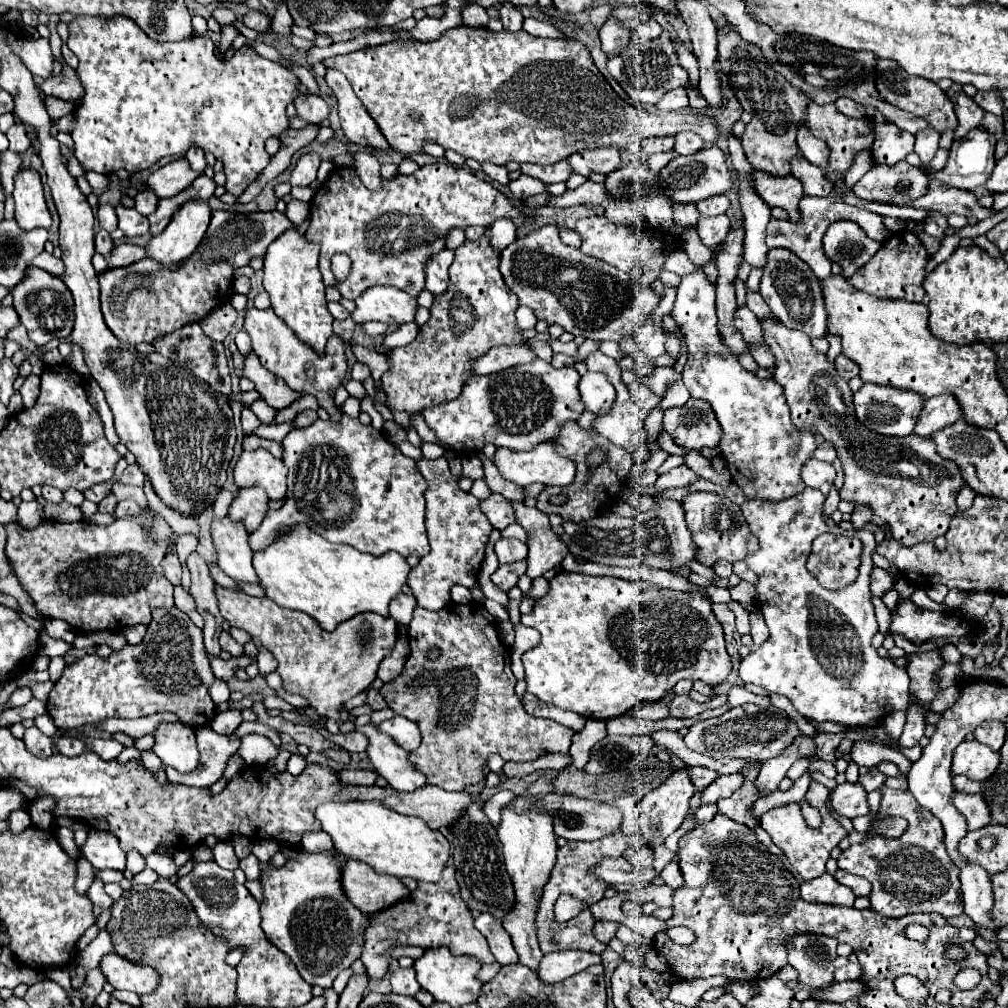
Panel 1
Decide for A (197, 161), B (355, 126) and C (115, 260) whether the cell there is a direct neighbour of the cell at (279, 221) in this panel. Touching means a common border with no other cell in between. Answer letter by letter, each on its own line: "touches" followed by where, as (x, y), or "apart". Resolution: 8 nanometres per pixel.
A: apart
B: apart
C: touches (128, 264)

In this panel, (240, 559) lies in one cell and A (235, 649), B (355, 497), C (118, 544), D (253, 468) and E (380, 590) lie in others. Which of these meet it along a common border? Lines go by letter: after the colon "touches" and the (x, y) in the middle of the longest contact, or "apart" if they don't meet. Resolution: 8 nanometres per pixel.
A: apart
B: touches (249, 544)
C: apart
D: apart
E: touches (254, 568)

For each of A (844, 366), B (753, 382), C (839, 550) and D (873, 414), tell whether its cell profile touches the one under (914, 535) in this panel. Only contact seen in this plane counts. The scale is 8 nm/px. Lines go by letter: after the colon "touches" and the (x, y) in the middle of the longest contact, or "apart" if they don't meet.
A: touches (838, 373)
B: touches (789, 409)
C: apart
D: touches (869, 428)

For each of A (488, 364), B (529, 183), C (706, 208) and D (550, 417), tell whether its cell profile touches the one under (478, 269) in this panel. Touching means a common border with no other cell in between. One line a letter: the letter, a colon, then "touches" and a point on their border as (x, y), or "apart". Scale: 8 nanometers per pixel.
A: touches (490, 349)
B: apart
C: apart
D: touches (449, 400)

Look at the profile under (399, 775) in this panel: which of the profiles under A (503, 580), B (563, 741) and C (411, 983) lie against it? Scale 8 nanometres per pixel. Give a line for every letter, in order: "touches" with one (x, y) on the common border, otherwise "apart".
A: apart
B: touches (415, 768)
C: apart

